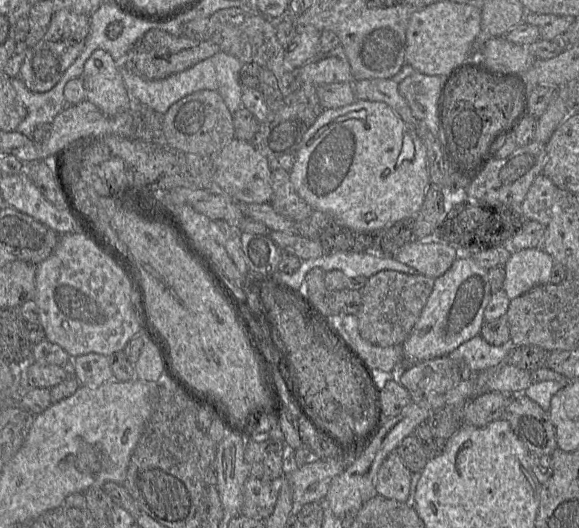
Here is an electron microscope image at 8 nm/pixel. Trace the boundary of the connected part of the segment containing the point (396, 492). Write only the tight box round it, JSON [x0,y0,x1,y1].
[377,452,411,502]

